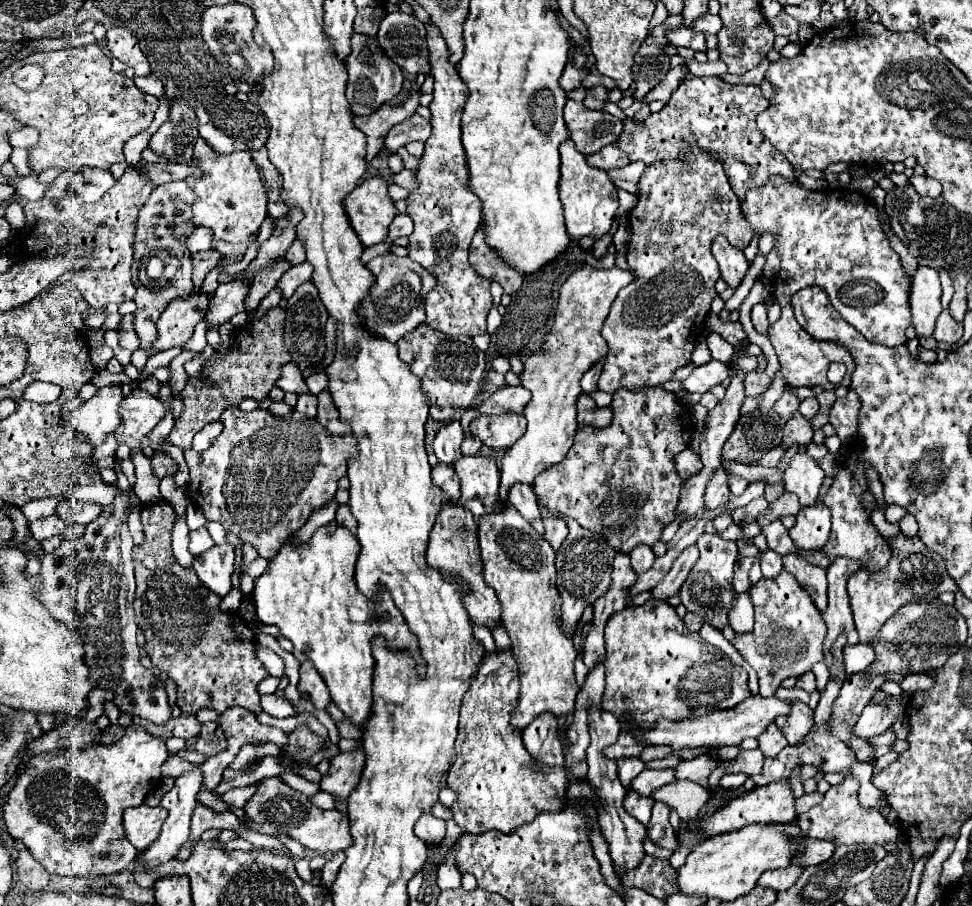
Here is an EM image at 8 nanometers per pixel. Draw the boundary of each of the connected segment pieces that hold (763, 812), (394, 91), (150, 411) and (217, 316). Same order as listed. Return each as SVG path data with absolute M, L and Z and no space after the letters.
M779 780L779 782L767 784L767 786L757 786L755 790L745 792L739 798L731 800L725 808L719 808L713 814L705 816L705 820L699 826L699 832L707 834L707 836L717 836L717 834L741 830L749 824L769 824L769 822L787 824L787 822L793 822L795 816L797 816L797 812L795 812L795 796L793 796L791 784L789 784L789 780Z
M353 34L351 38L351 48L353 52L347 58L347 98L349 98L349 108L353 116L367 116L375 112L379 106L387 104L391 98L395 98L401 92L403 86L403 76L401 68L393 64L377 46L375 38L367 38L363 34Z
M135 390L125 396L121 404L121 424L115 430L119 444L127 444L133 450L139 448L143 436L151 432L165 416L165 406L159 398L145 390Z
M235 278L233 282L221 284L215 290L215 296L209 302L209 312L205 316L209 320L209 328L229 322L231 316L235 316L237 312L245 312L245 298L249 296L249 286L251 282Z

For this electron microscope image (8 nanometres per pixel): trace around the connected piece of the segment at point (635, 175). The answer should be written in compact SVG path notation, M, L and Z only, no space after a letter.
M629 162L625 168L621 170L613 170L613 172L607 172L607 176L611 178L611 182L621 188L621 190L627 190L631 194L637 194L637 182L641 178L645 170L645 164L643 162Z

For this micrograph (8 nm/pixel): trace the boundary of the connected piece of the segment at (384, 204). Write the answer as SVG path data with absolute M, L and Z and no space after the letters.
M367 178L345 196L345 214L365 246L385 240L387 228L395 218L395 204L387 194L387 180Z

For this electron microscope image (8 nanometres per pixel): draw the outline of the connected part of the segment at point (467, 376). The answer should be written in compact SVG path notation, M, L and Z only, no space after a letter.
M421 324L417 330L405 334L397 342L397 350L399 358L409 364L415 376L419 376L423 392L429 396L429 412L435 420L447 422L457 416L459 408L475 406L475 399L484 388L487 358L473 344L473 338L463 334L449 336Z

